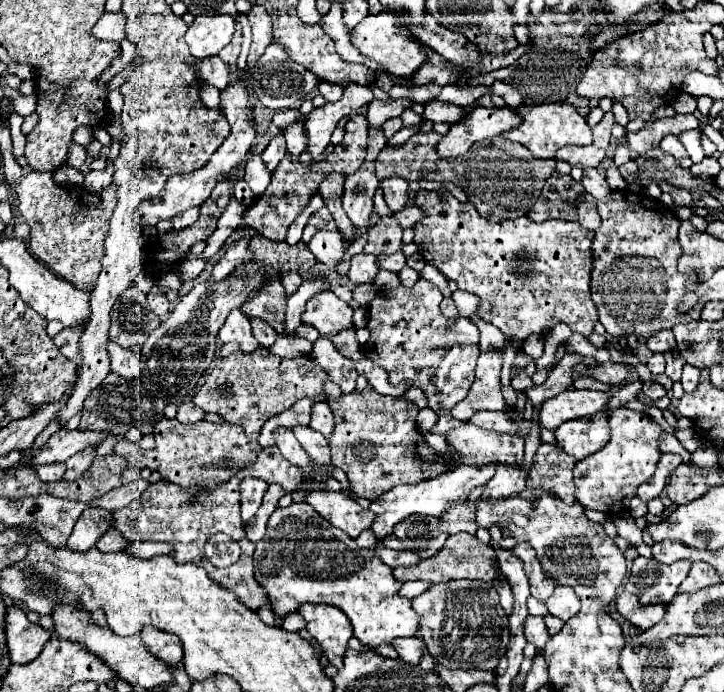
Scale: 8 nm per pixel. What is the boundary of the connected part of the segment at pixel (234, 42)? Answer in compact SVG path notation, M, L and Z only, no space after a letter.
M237 23L235 26L235 34L231 40L231 43L228 43L220 53L218 57L230 67L234 69L236 67L236 59L238 59L238 53L240 53L240 44L242 41L242 29L241 26Z

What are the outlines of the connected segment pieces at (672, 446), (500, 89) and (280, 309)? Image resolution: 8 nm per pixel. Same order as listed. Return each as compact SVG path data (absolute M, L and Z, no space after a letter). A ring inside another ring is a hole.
M668 429L664 437L660 437L660 443L662 443L662 447L664 447L666 453L676 453L676 455L682 457L682 463L692 465L692 455L682 447L682 443L676 439L676 435L672 433L672 429Z
M494 81L492 93L494 93L494 95L500 95L500 97L506 101L508 107L520 107L520 105L522 105L522 95L520 95L514 87L510 87L510 85L506 85L506 83Z
M270 281L262 289L262 293L258 293L254 299L242 305L242 311L248 317L266 319L280 333L280 329L284 329L284 311L286 311L286 293L284 293L282 283Z

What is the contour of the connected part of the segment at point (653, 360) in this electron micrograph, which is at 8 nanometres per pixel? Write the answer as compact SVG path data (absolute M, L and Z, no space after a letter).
M654 353L646 365L652 371L652 375L664 373L664 353Z

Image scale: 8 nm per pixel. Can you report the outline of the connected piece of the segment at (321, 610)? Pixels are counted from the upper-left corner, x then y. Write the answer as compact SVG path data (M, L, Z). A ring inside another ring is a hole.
M304 603L298 613L306 619L308 633L320 643L324 655L334 667L342 667L346 643L352 637L352 623L334 605Z

